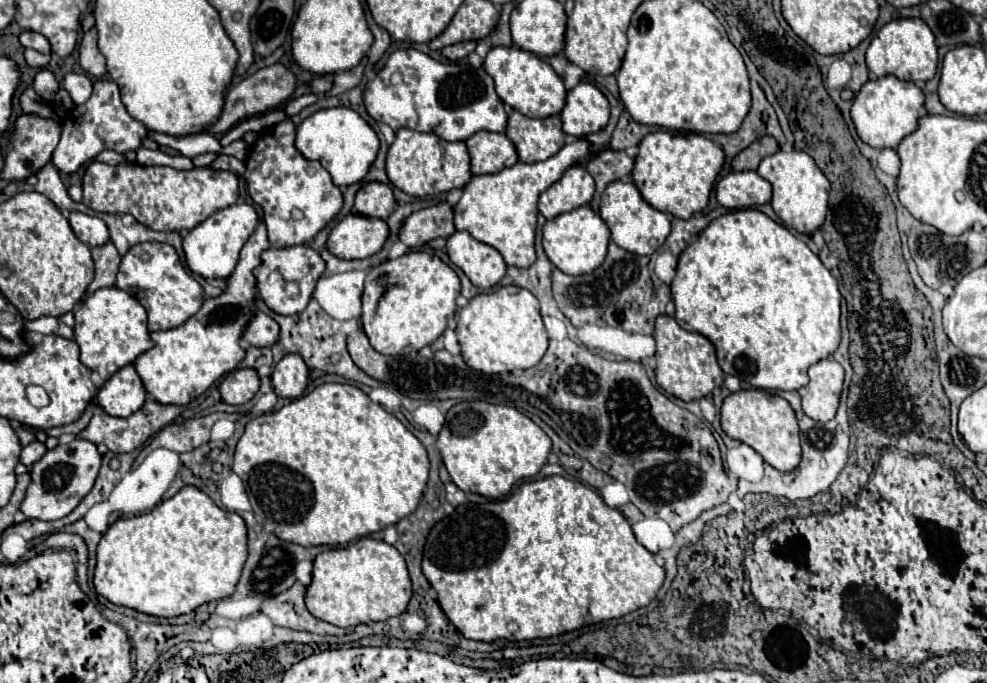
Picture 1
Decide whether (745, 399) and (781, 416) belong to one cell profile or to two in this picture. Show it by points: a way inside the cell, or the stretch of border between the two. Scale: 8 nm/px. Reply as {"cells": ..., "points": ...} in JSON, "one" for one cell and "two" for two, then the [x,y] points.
{"cells":"one","points":[[772,410]]}

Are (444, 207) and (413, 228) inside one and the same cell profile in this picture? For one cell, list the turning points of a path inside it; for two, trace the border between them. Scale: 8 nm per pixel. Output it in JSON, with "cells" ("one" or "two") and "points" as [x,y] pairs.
{"cells":"one","points":[[415,222]]}

